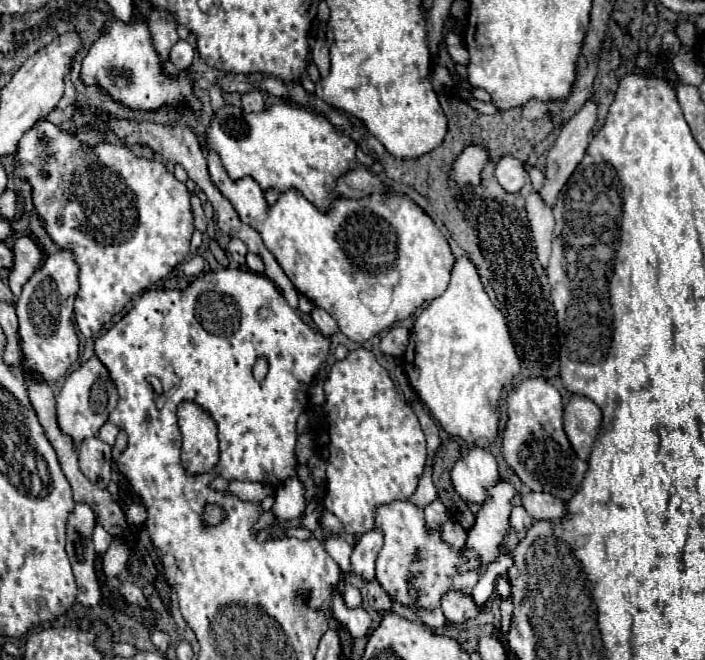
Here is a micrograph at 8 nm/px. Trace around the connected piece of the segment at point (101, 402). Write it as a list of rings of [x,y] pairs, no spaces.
[[[91,357],[85,363],[81,363],[75,371],[71,371],[65,377],[63,389],[57,397],[57,421],[65,435],[73,437],[75,445],[81,443],[87,437],[95,437],[101,429],[101,425],[107,421],[109,411],[117,403],[117,389],[107,373],[107,367],[99,361],[99,357]]]

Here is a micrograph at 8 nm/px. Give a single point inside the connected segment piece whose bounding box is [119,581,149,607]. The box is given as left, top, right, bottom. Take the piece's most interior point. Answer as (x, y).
(133, 594)

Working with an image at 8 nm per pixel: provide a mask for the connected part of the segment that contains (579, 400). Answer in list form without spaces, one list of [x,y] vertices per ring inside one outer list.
[[[573,395],[571,401],[565,407],[563,415],[563,427],[567,433],[567,439],[571,441],[571,447],[575,449],[577,457],[589,459],[591,445],[597,437],[601,425],[601,411],[599,407],[579,395]]]

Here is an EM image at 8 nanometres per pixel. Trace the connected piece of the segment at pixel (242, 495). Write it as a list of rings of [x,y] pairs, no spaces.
[[[231,481],[229,483],[229,493],[237,495],[243,501],[263,501],[265,497],[273,495],[275,489],[271,485],[263,485],[263,483],[249,483],[249,481]]]

